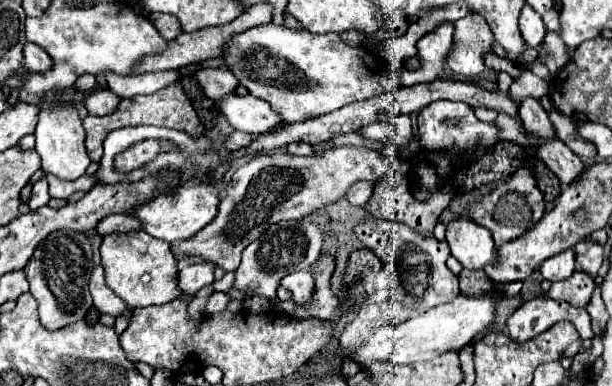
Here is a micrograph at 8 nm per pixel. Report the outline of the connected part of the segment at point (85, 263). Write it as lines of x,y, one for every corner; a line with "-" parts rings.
53,231
35,249
33,257
25,265
25,275
31,285
31,295
39,303
39,321
45,329
57,331
65,325
77,323
91,309
89,277
93,271
91,239
77,231

